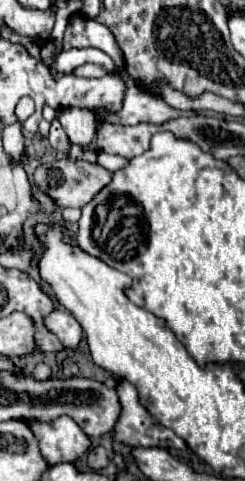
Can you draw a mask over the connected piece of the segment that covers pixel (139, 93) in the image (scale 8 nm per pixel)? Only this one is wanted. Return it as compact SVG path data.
M126 88L122 108L114 114L98 110L96 112L100 120L110 122L110 124L138 124L138 122L150 122L150 124L162 124L170 118L180 118L180 116L194 116L194 110L176 110L162 102L156 94L144 90L144 88Z

